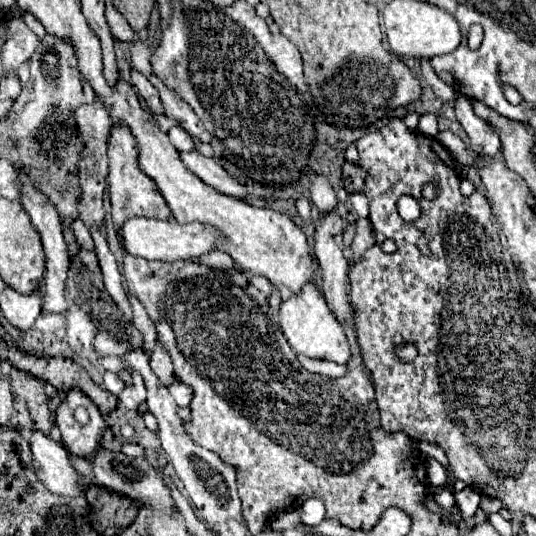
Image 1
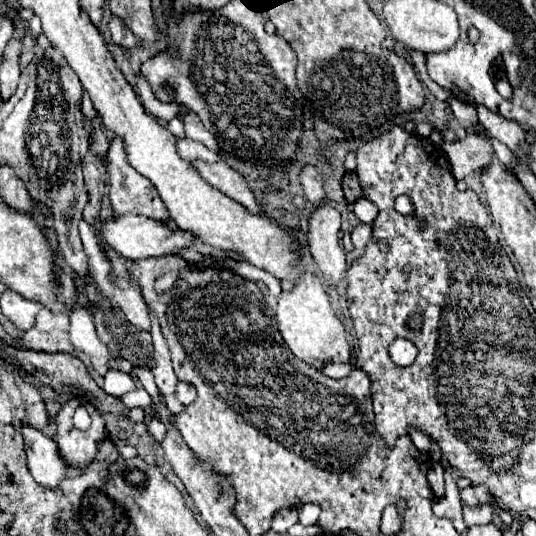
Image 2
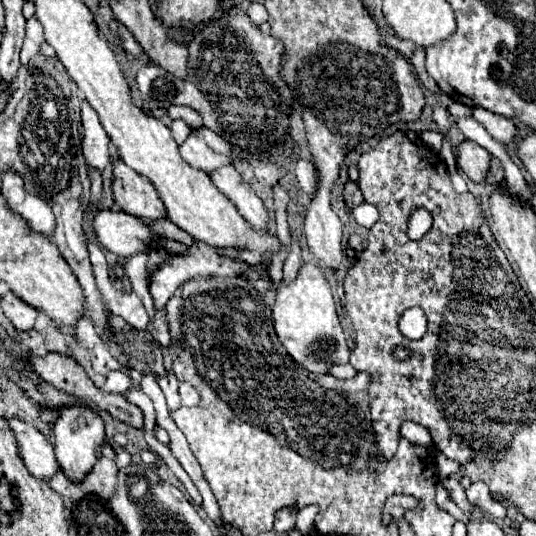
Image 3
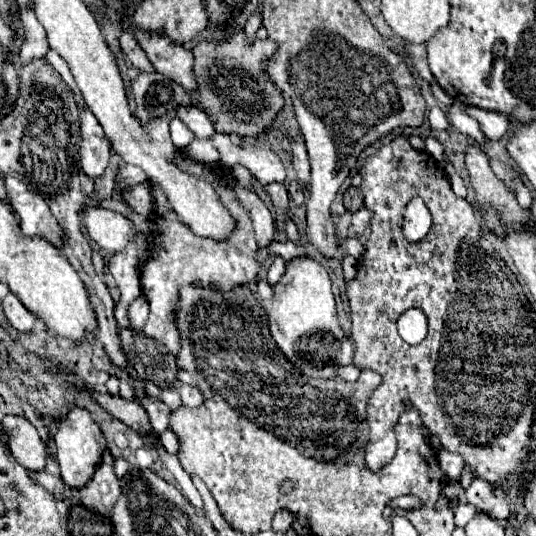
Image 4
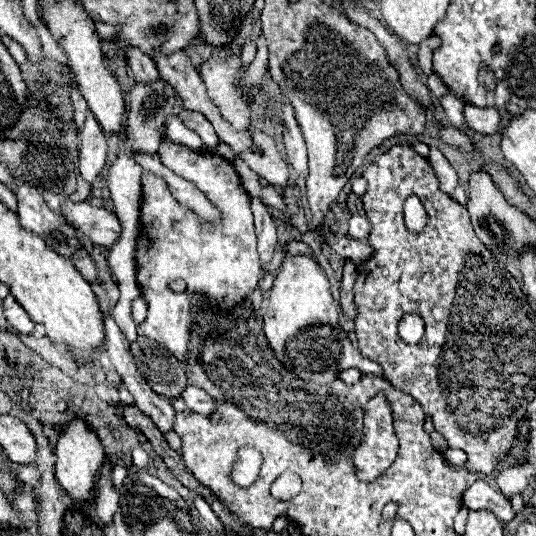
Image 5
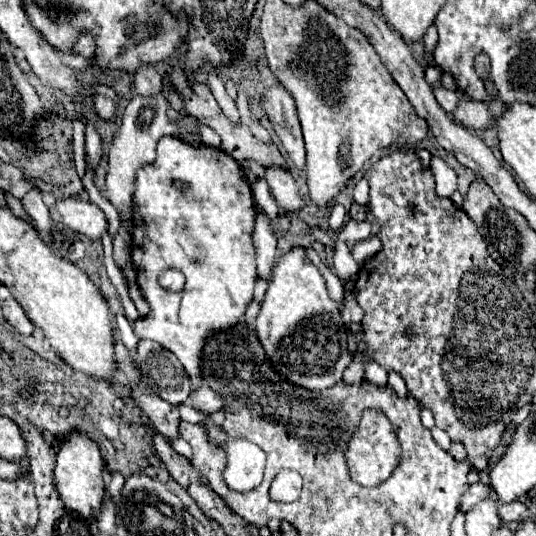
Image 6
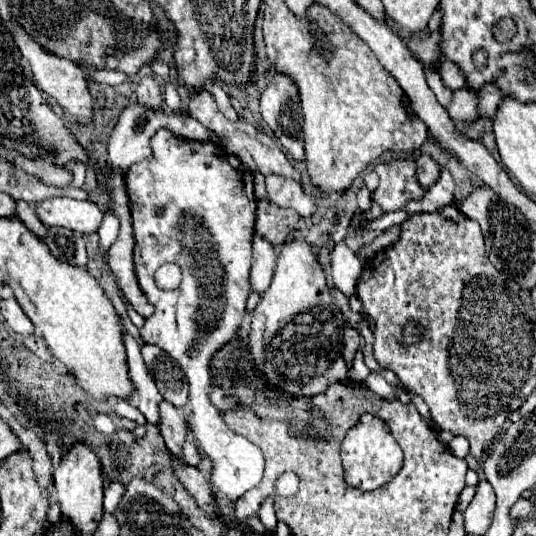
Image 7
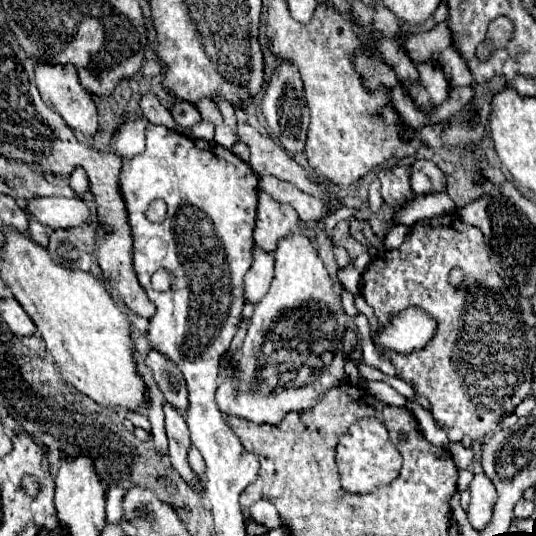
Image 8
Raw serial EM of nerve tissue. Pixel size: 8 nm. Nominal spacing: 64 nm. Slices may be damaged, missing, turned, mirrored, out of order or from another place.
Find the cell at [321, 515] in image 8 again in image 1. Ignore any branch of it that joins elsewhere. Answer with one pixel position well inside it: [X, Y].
[293, 436]

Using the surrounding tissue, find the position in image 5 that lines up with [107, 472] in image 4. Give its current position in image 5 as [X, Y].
[107, 472]

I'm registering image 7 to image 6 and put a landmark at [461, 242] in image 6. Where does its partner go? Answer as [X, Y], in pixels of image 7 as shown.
[461, 242]

